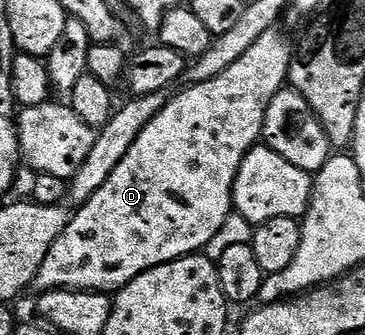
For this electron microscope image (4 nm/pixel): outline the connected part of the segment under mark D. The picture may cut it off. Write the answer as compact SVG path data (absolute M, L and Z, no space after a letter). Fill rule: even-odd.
M275 27L265 31L261 35L261 39L257 39L257 43L253 43L253 47L249 47L249 51L245 51L245 55L241 55L241 59L237 59L237 63L233 63L233 67L221 71L221 75L217 75L217 79L209 79L209 83L197 83L180 88L180 93L176 97L174 94L168 100L167 106L152 119L149 127L145 127L145 131L141 131L141 135L137 135L137 143L133 143L133 147L129 147L125 159L121 159L121 163L117 163L117 167L113 167L113 175L109 175L109 179L105 179L105 183L85 204L74 210L71 221L65 227L65 231L61 231L57 243L53 243L53 247L49 247L49 255L45 255L45 263L41 263L41 271L37 271L35 276L34 288L39 293L48 293L54 289L86 289L92 293L111 295L126 287L133 279L137 279L137 275L141 275L153 267L206 250L209 239L213 239L213 235L217 235L217 231L221 231L221 223L225 223L225 219L233 211L234 181L241 170L242 161L249 155L252 148L260 144L265 123L265 111L269 111L269 103L273 103L273 95L277 95L277 91L288 84L287 73L291 70L293 45L287 42L285 34L278 33L278 31L279 29Z

